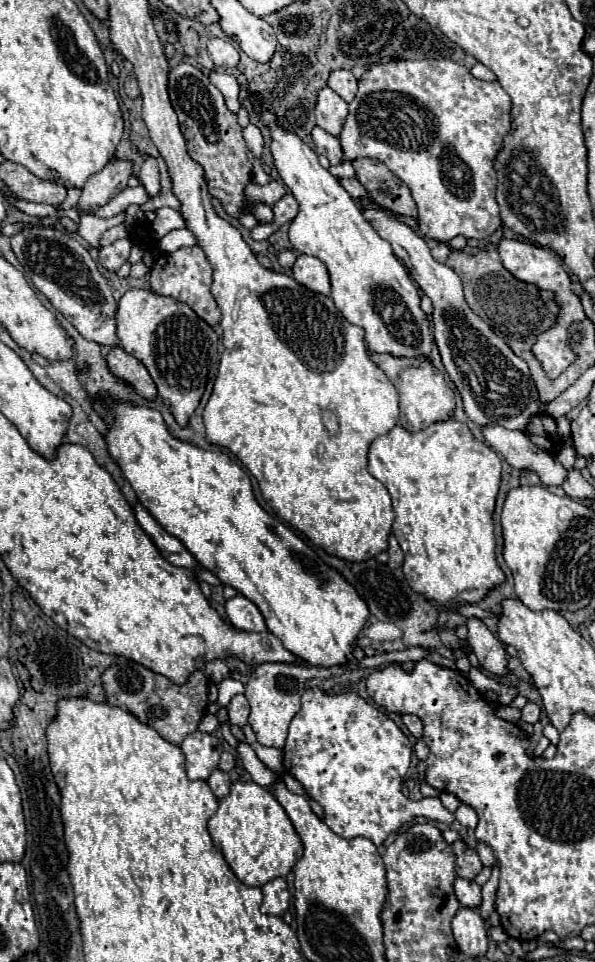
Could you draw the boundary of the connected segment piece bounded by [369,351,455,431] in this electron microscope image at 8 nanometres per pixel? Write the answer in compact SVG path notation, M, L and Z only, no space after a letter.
M369 351L369 359L383 369L383 373L389 377L389 381L395 385L399 393L399 423L409 431L419 431L435 421L447 419L453 415L455 409L455 393L445 383L443 375L433 367L429 359L423 357L423 361L415 357L391 357L391 353L375 353Z

